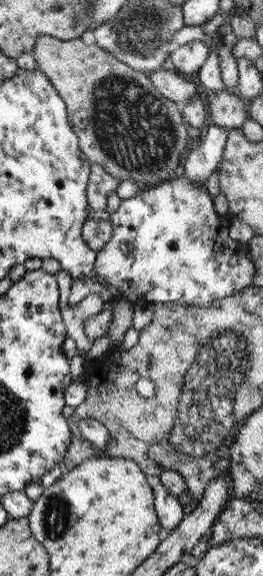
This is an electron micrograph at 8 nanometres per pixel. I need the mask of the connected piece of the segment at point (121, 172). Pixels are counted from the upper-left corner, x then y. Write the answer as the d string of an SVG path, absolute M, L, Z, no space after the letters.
M41 34L36 39L32 54L37 68L49 77L53 88L57 89L64 101L69 101L68 120L73 121L72 128L81 133L80 148L89 153L89 161L101 164L117 181L129 179L137 182L141 191L161 184L167 179L167 175L171 175L169 179L174 179L175 167L179 167L181 155L190 137L187 137L187 129L177 105L153 85L149 73L133 69L97 44L87 45L80 37L61 40L49 34Z

